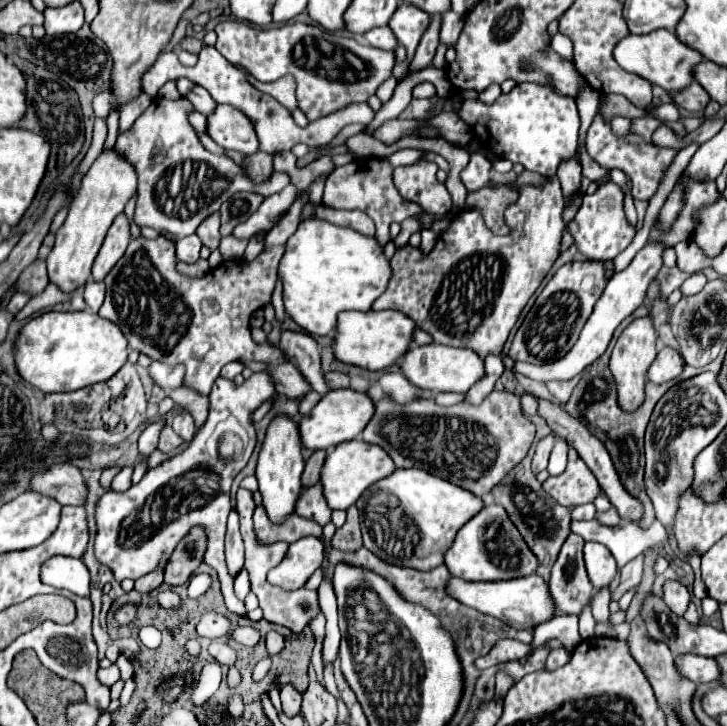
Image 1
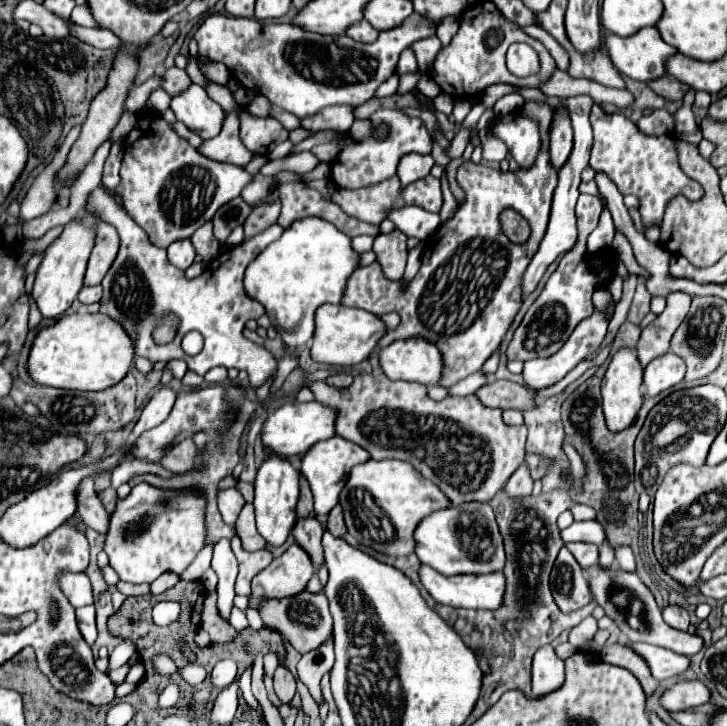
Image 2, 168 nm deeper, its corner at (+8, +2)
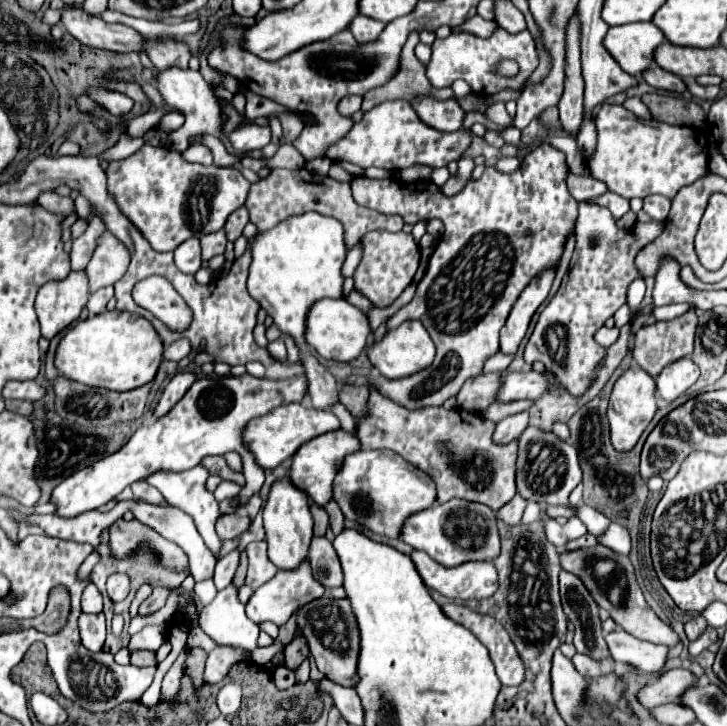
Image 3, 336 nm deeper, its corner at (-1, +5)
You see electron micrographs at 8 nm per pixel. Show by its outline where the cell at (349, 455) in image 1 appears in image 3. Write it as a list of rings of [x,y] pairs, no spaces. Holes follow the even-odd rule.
[[[334,430],[334,432],[326,432],[322,436],[316,436],[314,440],[302,444],[298,448],[298,452],[292,456],[288,478],[296,488],[306,492],[316,504],[322,506],[332,500],[330,484],[334,482],[334,472],[338,470],[338,464],[342,464],[344,456],[348,456],[350,452],[354,452],[358,448],[360,448],[358,438],[350,432],[344,432],[344,430]]]

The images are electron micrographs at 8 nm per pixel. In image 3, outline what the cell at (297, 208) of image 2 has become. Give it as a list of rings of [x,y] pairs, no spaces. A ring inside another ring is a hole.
[[[302,168],[302,170],[272,170],[268,174],[268,178],[250,186],[246,208],[250,212],[250,222],[254,222],[258,226],[258,230],[268,230],[274,224],[278,224],[280,220],[294,216],[294,208],[306,208],[306,210],[314,210],[322,216],[336,218],[344,226],[344,240],[346,240],[348,250],[352,250],[358,244],[358,240],[374,228],[388,230],[388,232],[400,232],[404,226],[404,220],[400,216],[386,216],[386,214],[366,210],[366,208],[354,204],[348,182],[338,182],[330,176],[316,176],[316,174],[308,172],[306,168]]]

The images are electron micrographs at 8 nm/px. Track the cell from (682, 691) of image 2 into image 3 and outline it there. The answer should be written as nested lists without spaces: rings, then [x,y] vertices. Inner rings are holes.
[[[684,668],[666,670],[658,678],[648,682],[636,694],[636,698],[644,708],[662,706],[662,704],[668,704],[668,702],[676,702],[678,692],[682,692],[682,688],[688,688],[690,684],[696,684],[696,678],[690,670],[684,670]]]

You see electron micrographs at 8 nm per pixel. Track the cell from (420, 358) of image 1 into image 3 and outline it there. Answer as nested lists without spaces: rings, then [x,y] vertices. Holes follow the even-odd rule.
[[[418,320],[402,322],[398,328],[388,330],[380,342],[372,340],[372,344],[368,348],[368,358],[370,358],[372,366],[378,368],[378,372],[390,380],[410,376],[410,374],[418,372],[420,368],[430,366],[434,360],[434,354],[436,354],[434,342],[430,340],[430,334]]]

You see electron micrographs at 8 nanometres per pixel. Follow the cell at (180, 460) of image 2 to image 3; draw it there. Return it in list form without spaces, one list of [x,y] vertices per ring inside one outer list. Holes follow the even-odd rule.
[[[208,456],[206,460],[202,460],[202,466],[206,466],[210,474],[218,474],[222,480],[238,482],[240,486],[244,486],[244,476],[230,470],[224,456]]]

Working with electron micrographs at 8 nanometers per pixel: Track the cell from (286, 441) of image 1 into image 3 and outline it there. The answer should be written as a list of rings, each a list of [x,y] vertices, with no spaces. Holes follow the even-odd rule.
[[[288,478],[274,482],[268,502],[264,506],[264,530],[266,530],[266,542],[268,542],[268,558],[270,562],[280,570],[294,570],[308,558],[308,548],[312,540],[312,514],[308,506],[308,496],[294,488]]]

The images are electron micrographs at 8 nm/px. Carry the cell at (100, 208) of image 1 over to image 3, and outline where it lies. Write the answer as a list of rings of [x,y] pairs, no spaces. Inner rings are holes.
[[[70,272],[62,282],[44,284],[36,296],[36,314],[42,338],[52,340],[66,326],[76,322],[88,298],[90,292],[84,272]]]

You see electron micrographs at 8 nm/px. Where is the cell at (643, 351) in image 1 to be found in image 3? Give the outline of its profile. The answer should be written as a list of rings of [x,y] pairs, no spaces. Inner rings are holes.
[[[626,370],[614,384],[612,396],[610,396],[610,404],[608,404],[608,420],[610,420],[610,440],[612,446],[618,452],[628,452],[636,446],[638,438],[642,436],[642,432],[646,430],[646,426],[650,424],[650,420],[656,414],[656,382],[650,374],[638,370]]]

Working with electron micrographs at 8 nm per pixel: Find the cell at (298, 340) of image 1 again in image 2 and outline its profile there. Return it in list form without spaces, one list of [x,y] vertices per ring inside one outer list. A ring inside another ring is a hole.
[[[383,371],[375,373],[375,375],[367,375],[367,373],[361,373],[353,379],[353,383],[349,387],[343,387],[343,389],[337,389],[337,387],[331,387],[327,385],[325,381],[311,381],[307,385],[311,389],[311,393],[315,395],[315,399],[319,403],[325,403],[325,405],[331,405],[331,407],[337,407],[339,409],[339,417],[337,417],[337,435],[341,435],[343,439],[347,441],[353,441],[357,445],[361,445],[363,449],[367,449],[371,453],[373,459],[403,459],[407,463],[411,463],[421,475],[425,475],[427,479],[431,479],[437,487],[441,487],[441,491],[451,499],[453,505],[463,505],[467,501],[489,501],[495,497],[495,493],[505,485],[505,481],[511,477],[511,473],[525,461],[525,441],[527,441],[527,427],[525,425],[507,425],[503,423],[501,419],[501,409],[493,409],[493,407],[487,407],[483,405],[477,395],[467,395],[467,397],[445,397],[443,401],[433,401],[427,397],[427,387],[421,385],[421,383],[409,383],[409,381],[391,381]]]

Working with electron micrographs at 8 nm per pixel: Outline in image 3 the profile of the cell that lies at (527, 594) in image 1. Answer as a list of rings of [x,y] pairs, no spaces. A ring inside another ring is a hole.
[[[414,550],[410,554],[422,582],[426,584],[426,588],[430,590],[436,590],[440,594],[444,594],[446,598],[460,598],[460,600],[482,600],[482,598],[488,598],[492,596],[496,590],[498,590],[498,574],[496,574],[496,568],[492,562],[466,562],[466,564],[460,564],[460,566],[454,566],[454,568],[446,568],[442,564],[438,564],[436,560],[432,560],[426,552],[420,552],[420,550]]]

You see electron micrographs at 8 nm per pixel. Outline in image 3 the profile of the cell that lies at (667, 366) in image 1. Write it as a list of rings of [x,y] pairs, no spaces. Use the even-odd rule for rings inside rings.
[[[690,358],[676,360],[674,364],[666,366],[660,372],[660,376],[656,378],[658,394],[666,402],[674,402],[676,398],[680,398],[698,380],[698,376],[700,376],[698,366]]]

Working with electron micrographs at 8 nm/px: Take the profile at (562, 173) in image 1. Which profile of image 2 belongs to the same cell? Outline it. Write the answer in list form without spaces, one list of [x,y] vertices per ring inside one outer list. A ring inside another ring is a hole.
[[[565,107],[555,109],[555,121],[551,129],[551,143],[549,143],[549,155],[551,155],[551,165],[555,169],[561,169],[565,165],[565,159],[569,159],[571,149],[573,149],[573,129],[569,115]]]

